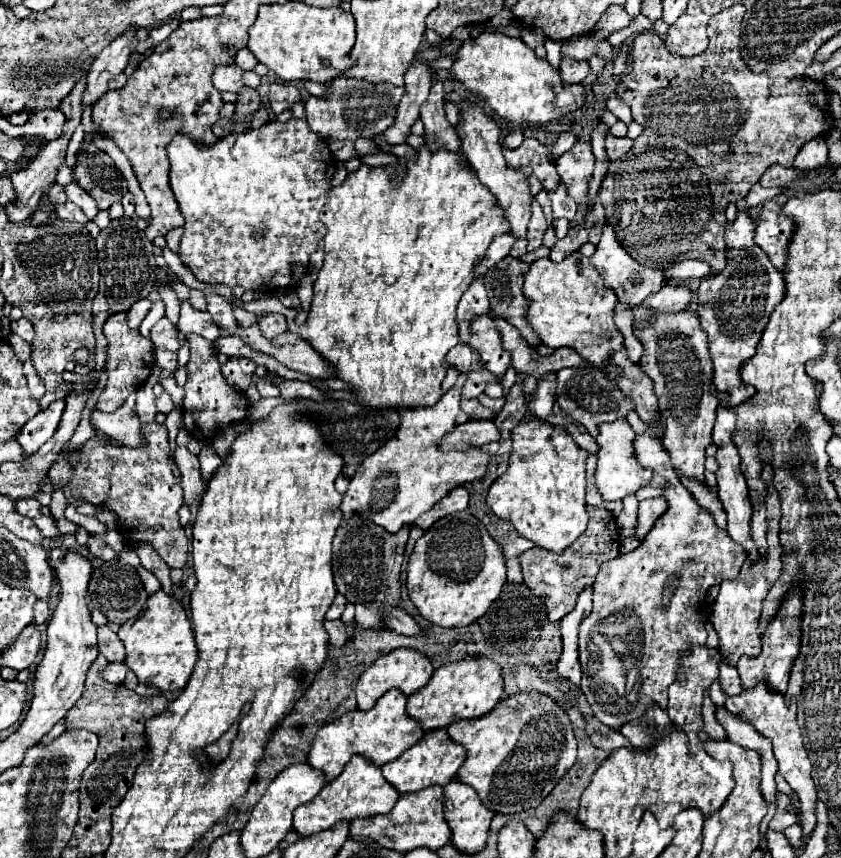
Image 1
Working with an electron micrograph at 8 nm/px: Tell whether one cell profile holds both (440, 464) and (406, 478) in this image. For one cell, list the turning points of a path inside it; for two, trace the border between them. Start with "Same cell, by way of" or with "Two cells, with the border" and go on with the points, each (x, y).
Same cell, by way of (422, 464)

